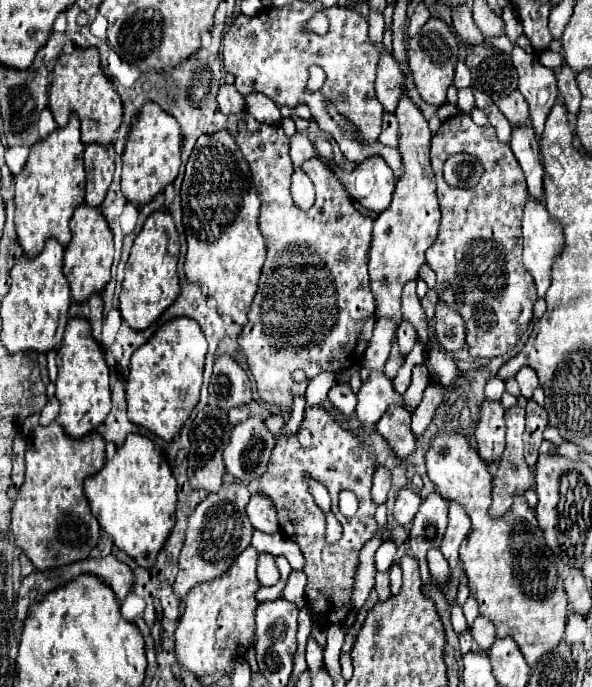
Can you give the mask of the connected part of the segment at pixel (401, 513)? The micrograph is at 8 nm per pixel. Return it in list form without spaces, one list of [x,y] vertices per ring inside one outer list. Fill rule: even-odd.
[[[411,488],[399,490],[397,500],[395,500],[395,510],[393,510],[395,522],[403,524],[403,526],[407,522],[413,522],[421,502],[422,499],[415,490],[411,490]]]

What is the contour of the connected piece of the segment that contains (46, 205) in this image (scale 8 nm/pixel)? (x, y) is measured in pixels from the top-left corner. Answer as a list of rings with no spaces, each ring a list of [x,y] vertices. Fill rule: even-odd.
[[[71,116],[65,128],[57,128],[45,140],[31,146],[23,172],[15,178],[15,228],[17,240],[29,258],[35,258],[49,238],[67,246],[71,240],[69,220],[73,210],[85,202],[83,142],[79,138],[79,118]]]

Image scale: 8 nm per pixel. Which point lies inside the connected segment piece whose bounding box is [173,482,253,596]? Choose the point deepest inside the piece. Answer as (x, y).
(218, 529)

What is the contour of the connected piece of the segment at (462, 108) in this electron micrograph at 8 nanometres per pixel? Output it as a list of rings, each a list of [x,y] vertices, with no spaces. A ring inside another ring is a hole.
[[[471,87],[459,90],[459,100],[457,100],[457,108],[463,114],[469,114],[475,108],[475,99]]]

